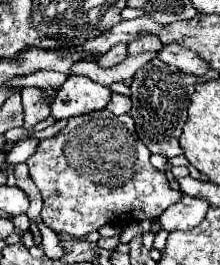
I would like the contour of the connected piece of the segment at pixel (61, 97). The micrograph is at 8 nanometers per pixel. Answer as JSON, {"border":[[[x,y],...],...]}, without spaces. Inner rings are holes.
{"border":[[[70,75],[66,83],[56,91],[56,99],[52,101],[50,109],[54,119],[70,119],[90,111],[100,111],[108,105],[108,101],[108,87],[98,85],[88,77]]]}

